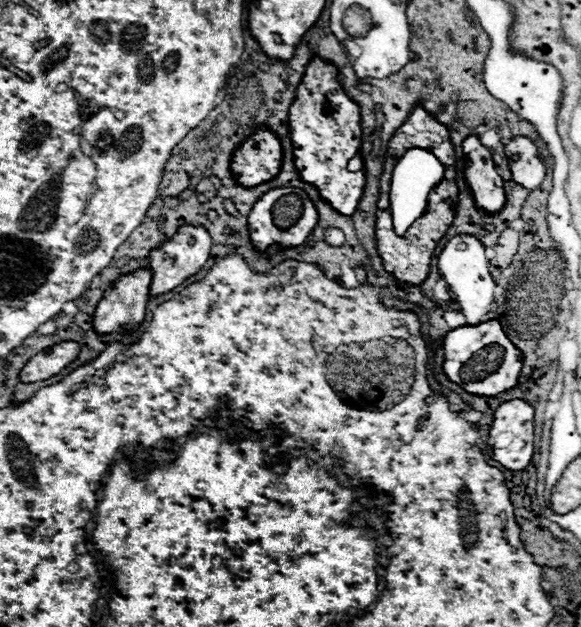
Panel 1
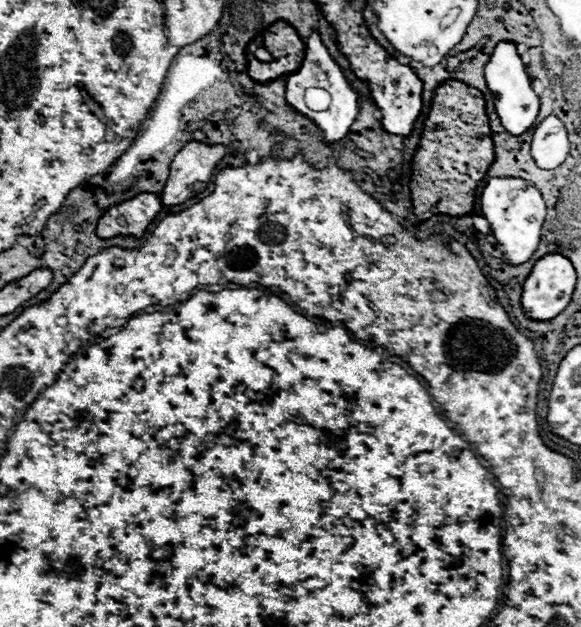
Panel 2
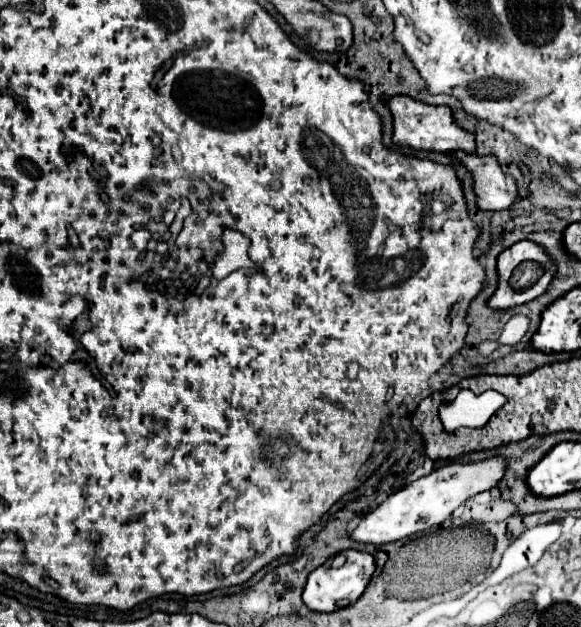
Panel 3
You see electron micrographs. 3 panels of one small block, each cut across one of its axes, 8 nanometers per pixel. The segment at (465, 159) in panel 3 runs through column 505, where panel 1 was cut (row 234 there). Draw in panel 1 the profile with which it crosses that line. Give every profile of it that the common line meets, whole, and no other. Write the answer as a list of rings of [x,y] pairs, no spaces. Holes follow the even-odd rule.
[[[192,224],[180,226],[174,232],[172,238],[168,238],[160,246],[152,248],[152,252],[150,252],[150,266],[152,266],[152,284],[150,284],[150,290],[152,290],[152,296],[164,294],[164,292],[176,288],[188,276],[192,276],[194,272],[198,272],[204,266],[204,262],[208,260],[210,248],[212,248],[212,238],[208,234],[208,230],[202,228],[202,226],[192,226]]]

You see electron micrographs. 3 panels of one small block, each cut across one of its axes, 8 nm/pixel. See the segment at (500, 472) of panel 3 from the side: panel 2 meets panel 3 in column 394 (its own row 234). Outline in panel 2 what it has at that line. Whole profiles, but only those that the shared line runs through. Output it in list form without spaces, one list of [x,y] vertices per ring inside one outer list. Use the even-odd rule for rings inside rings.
[[[492,178],[482,190],[482,216],[488,220],[492,236],[496,238],[498,246],[502,246],[508,264],[518,266],[532,258],[540,244],[546,204],[530,182],[518,178]]]

